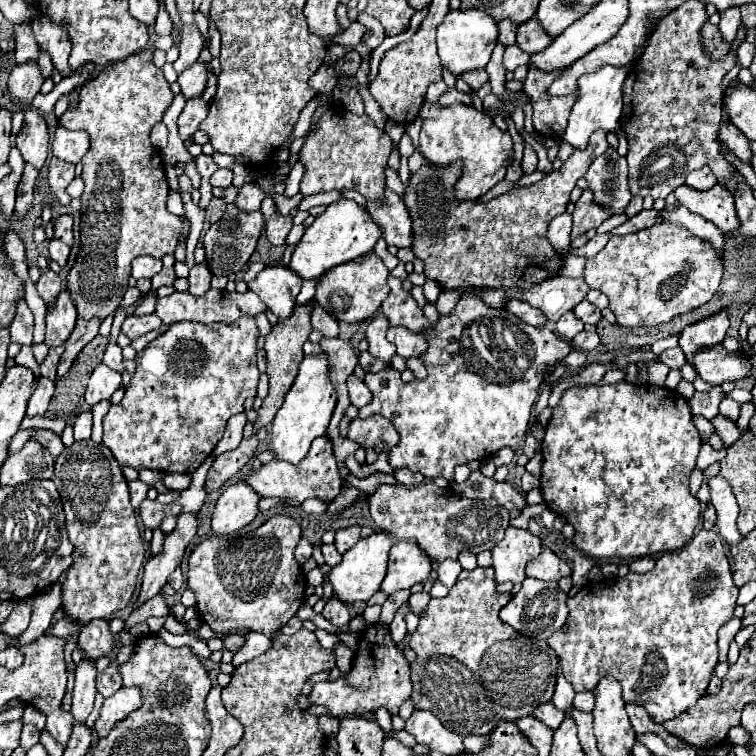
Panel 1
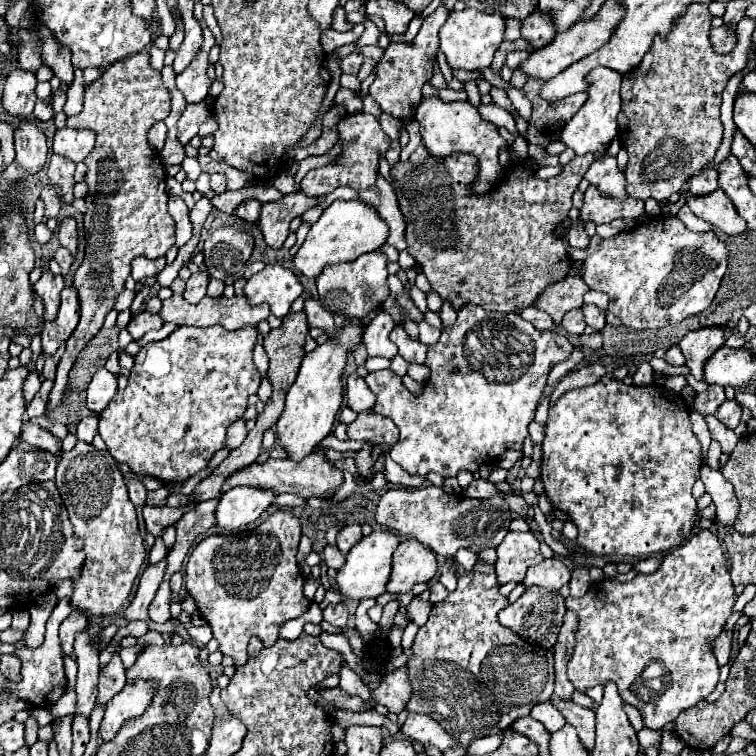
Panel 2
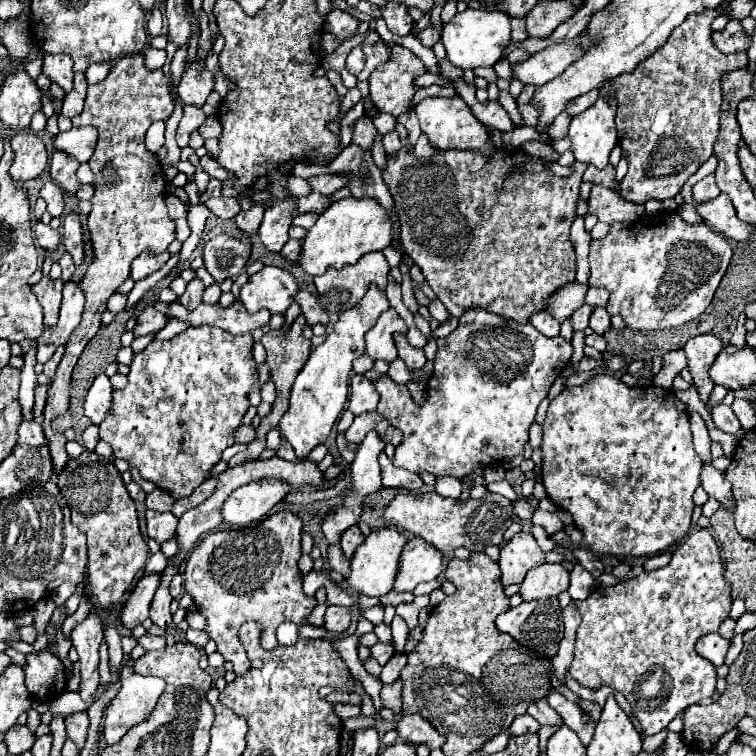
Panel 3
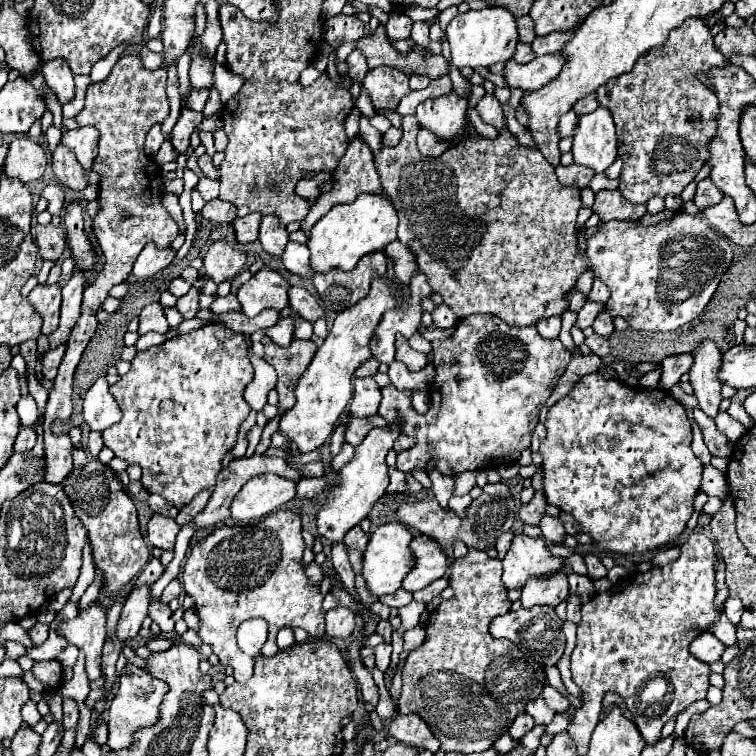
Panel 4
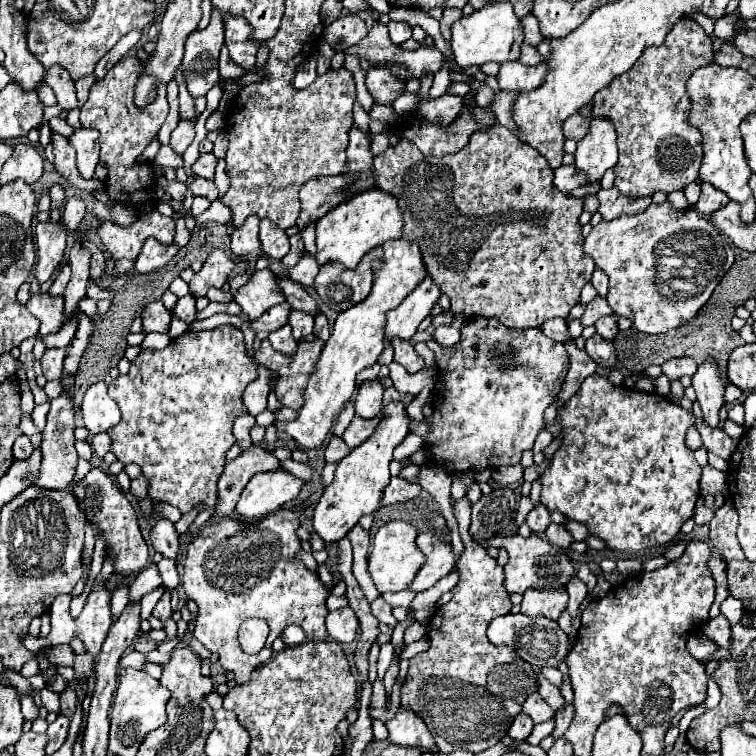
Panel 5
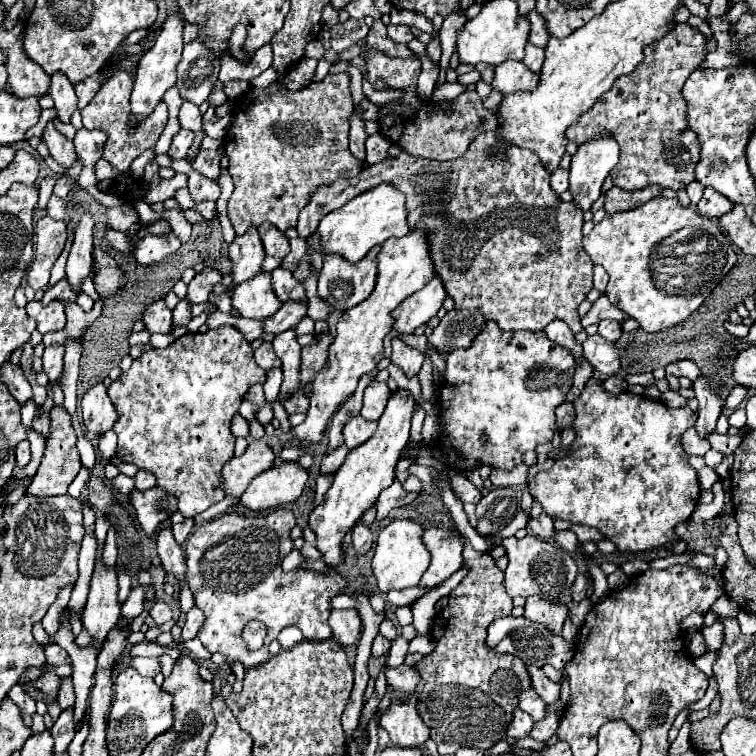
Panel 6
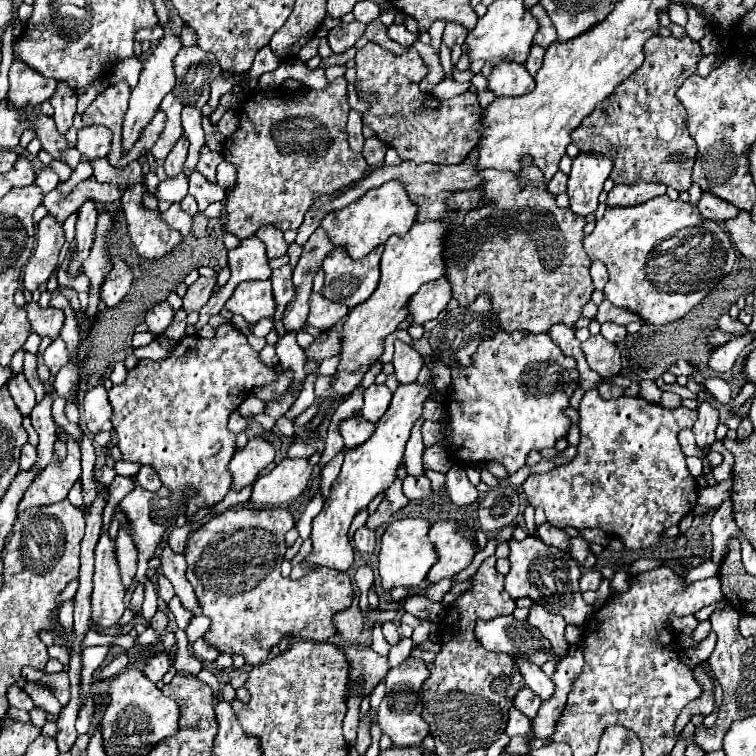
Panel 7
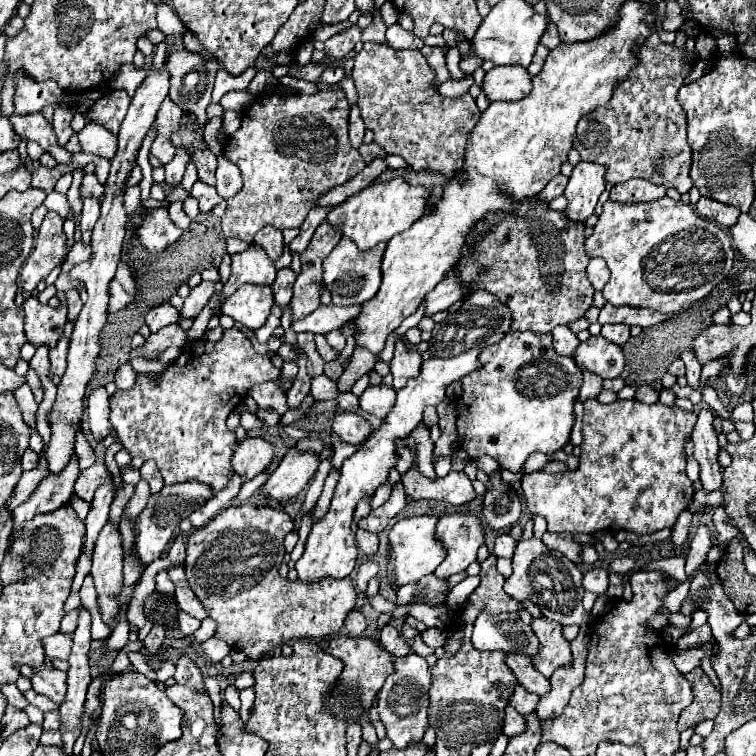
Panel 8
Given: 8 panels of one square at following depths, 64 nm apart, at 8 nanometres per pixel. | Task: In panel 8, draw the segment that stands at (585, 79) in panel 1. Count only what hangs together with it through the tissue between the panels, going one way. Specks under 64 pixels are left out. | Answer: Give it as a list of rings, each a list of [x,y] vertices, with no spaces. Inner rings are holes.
[[[580,160],[574,166],[570,182],[564,190],[564,196],[568,198],[566,214],[570,220],[584,222],[588,216],[594,214],[598,196],[604,192],[604,184],[606,184],[604,174],[606,174],[606,166],[596,162]]]

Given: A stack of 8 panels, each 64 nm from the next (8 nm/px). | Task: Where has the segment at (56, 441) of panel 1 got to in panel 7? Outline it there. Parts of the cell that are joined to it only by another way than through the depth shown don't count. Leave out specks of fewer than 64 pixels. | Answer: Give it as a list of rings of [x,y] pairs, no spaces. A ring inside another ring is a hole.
[[[26,442],[26,444],[22,446],[22,452],[20,452],[20,468],[22,468],[22,470],[28,470],[34,462],[36,462],[36,448]]]

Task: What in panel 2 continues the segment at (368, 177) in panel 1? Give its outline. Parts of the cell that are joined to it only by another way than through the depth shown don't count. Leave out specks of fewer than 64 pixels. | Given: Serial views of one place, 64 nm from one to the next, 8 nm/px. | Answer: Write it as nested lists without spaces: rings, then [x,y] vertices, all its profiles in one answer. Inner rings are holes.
[[[364,112],[346,114],[336,124],[336,130],[338,130],[338,140],[342,142],[342,152],[328,166],[310,170],[302,178],[300,192],[306,196],[324,196],[324,194],[334,192],[338,186],[348,186],[358,192],[376,186],[380,158],[384,158],[390,148],[390,138],[384,134],[378,120],[372,114],[364,114]]]

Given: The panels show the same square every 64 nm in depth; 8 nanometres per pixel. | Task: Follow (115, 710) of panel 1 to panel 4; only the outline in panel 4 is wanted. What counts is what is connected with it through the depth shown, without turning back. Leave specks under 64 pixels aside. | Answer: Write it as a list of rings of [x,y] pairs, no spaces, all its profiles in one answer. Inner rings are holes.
[[[126,664],[124,670],[126,672],[120,676],[118,694],[112,698],[108,706],[108,748],[112,750],[126,748],[132,742],[132,734],[136,732],[136,728],[152,726],[156,722],[156,716],[160,716],[158,706],[162,702],[162,696],[168,692],[166,682],[148,676],[142,668],[134,664]]]

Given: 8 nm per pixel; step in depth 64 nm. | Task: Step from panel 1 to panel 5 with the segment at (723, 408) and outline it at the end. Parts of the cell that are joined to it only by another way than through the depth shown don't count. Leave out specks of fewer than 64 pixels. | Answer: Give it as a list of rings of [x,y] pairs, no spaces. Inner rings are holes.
[[[728,418],[728,420],[724,420],[722,430],[724,430],[732,440],[736,440],[736,442],[738,442],[738,440],[742,438],[742,434],[744,434],[744,430],[746,430],[746,428],[744,428],[744,426],[738,426],[736,422],[732,422],[732,420]]]

